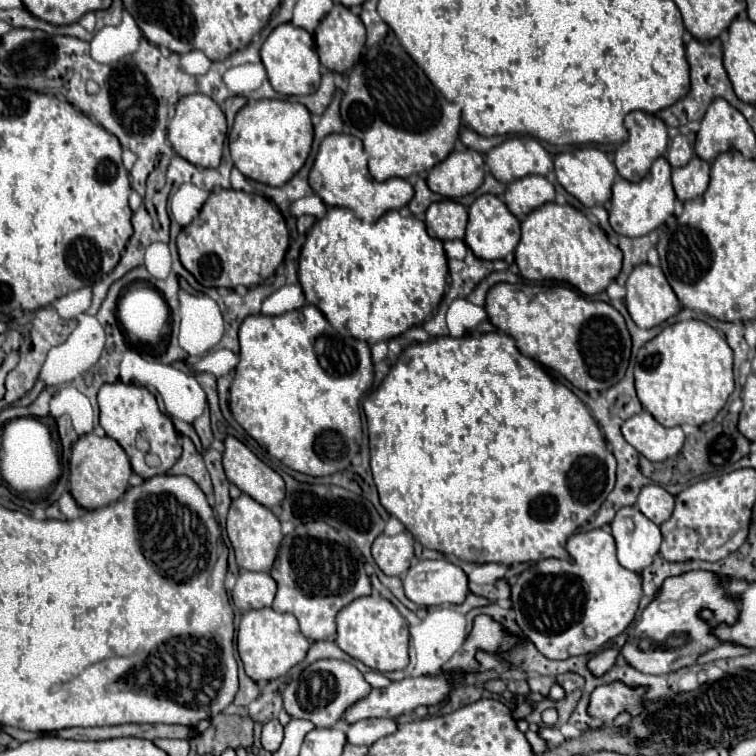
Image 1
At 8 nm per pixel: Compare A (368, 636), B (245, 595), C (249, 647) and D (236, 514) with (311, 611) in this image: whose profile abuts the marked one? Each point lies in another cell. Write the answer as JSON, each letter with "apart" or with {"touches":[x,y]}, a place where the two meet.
{"A":{"touches":[346,606]},"B":{"touches":[276,587]},"C":{"touches":[296,620]},"D":{"touches":[276,553]}}

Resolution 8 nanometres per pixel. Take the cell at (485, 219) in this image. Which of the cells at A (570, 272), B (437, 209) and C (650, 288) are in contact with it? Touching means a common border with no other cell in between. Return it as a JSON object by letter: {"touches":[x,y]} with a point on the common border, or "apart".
{"A":{"touches":[519,237]},"B":{"touches":[466,223]},"C":"apart"}

